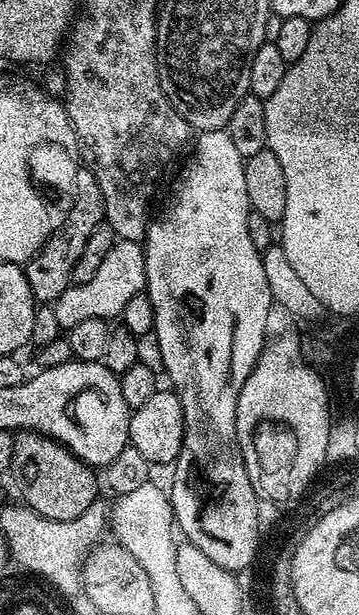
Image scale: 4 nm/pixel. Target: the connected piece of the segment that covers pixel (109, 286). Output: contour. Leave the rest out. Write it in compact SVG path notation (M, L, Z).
M116 239L115 244L105 254L105 262L97 266L97 274L84 284L72 284L54 301L55 320L60 329L68 330L86 319L101 319L106 321L109 316L118 317L122 313L125 302L139 292L144 291L147 279L143 266L143 250L140 241Z

